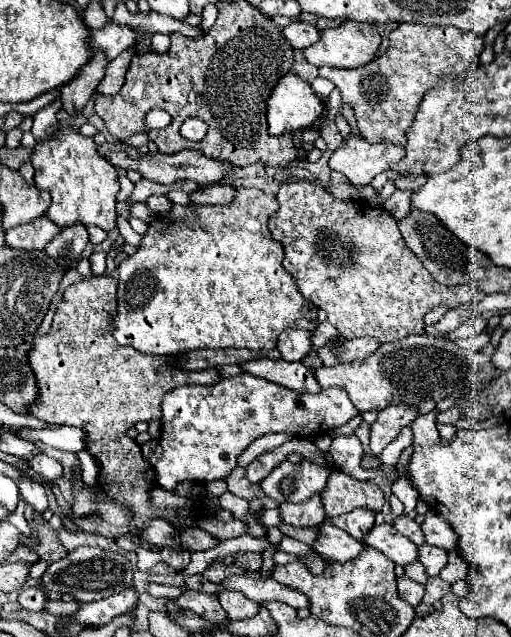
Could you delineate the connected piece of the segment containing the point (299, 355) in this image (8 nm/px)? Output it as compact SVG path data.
M285 328L279 336L277 350L281 352L283 360L289 362L299 362L303 360L313 348L313 332L309 330L291 330Z

